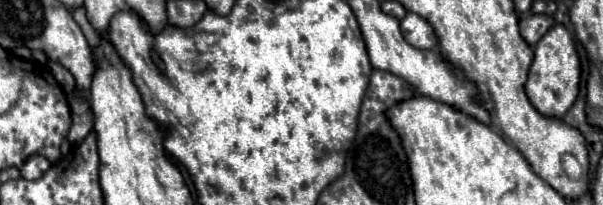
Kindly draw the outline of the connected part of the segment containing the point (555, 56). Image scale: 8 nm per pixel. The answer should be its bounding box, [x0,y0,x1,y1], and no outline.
[526,23,580,117]

